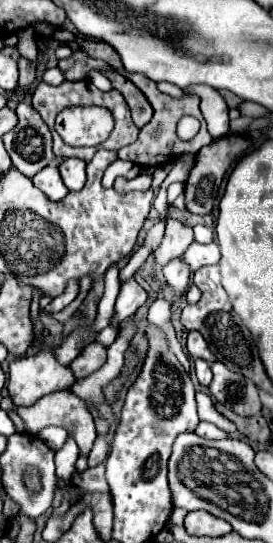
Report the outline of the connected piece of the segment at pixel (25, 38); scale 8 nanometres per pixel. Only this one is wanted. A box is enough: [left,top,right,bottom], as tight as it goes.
[17,26,37,62]

